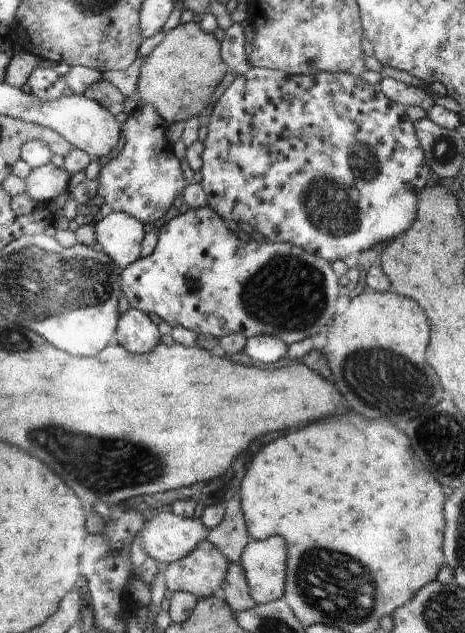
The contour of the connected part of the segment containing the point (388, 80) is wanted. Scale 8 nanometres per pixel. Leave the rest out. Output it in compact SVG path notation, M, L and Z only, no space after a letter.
M382 77L380 89L392 102L405 107L420 106L422 110L428 112L435 104L435 96L428 90L407 85L391 77Z

